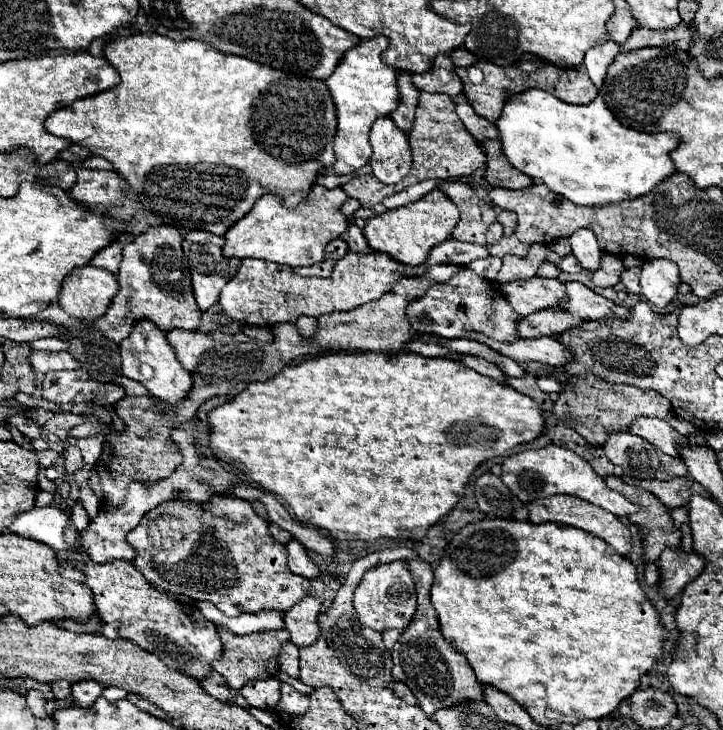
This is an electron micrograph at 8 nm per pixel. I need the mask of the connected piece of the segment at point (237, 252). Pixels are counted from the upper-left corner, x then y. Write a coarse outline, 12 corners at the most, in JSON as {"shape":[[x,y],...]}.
{"shape":[[315,184],[295,208],[265,194],[227,230],[227,258],[325,260],[341,238],[343,188]]}

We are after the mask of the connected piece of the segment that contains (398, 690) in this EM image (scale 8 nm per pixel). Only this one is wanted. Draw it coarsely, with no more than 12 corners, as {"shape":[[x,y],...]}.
{"shape":[[403,682],[393,684],[397,698],[417,704],[417,698]]}

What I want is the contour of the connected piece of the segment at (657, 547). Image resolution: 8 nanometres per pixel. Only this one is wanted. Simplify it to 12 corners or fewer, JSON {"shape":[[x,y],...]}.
{"shape":[[607,476],[607,486],[639,504],[629,522],[645,538],[645,562],[681,544],[669,508],[651,492]]}

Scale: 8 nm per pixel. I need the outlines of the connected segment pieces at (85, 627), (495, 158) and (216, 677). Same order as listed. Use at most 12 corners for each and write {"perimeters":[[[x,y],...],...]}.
{"perimeters":[[[93,614],[87,622],[57,620],[53,624],[71,632],[99,634],[101,622]],[[485,140],[485,178],[509,190],[533,186],[505,160],[499,140]],[[211,672],[201,686],[217,700],[229,702],[235,690],[225,686],[221,674]]]}

